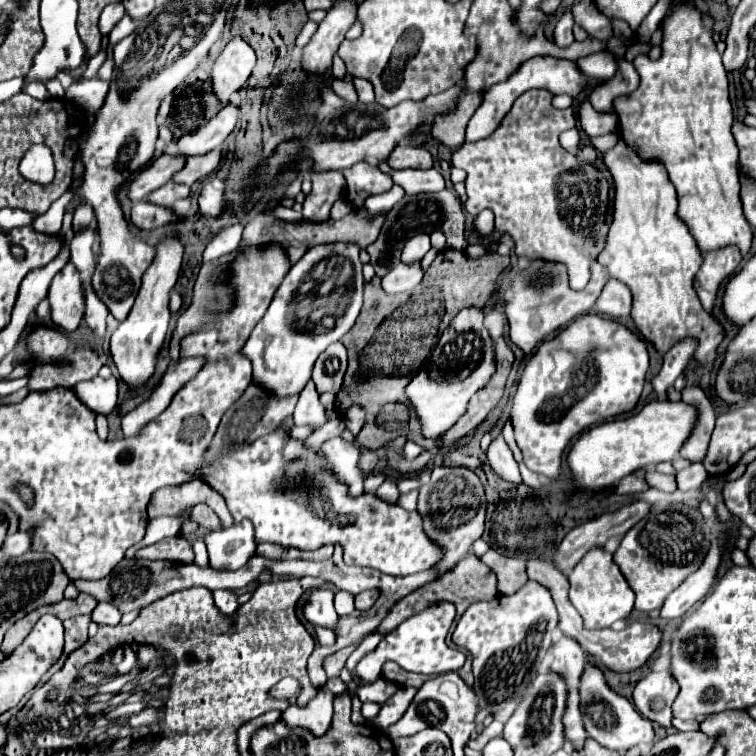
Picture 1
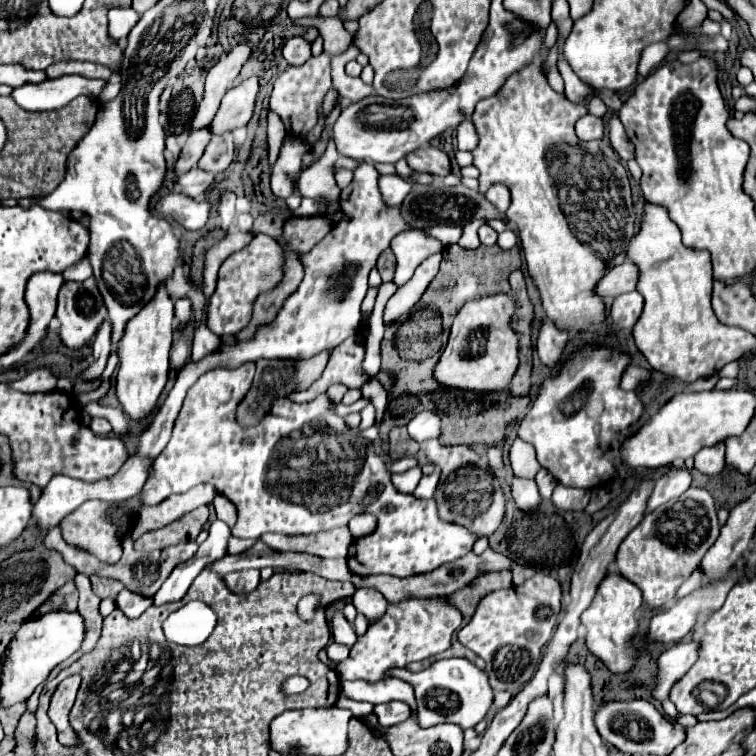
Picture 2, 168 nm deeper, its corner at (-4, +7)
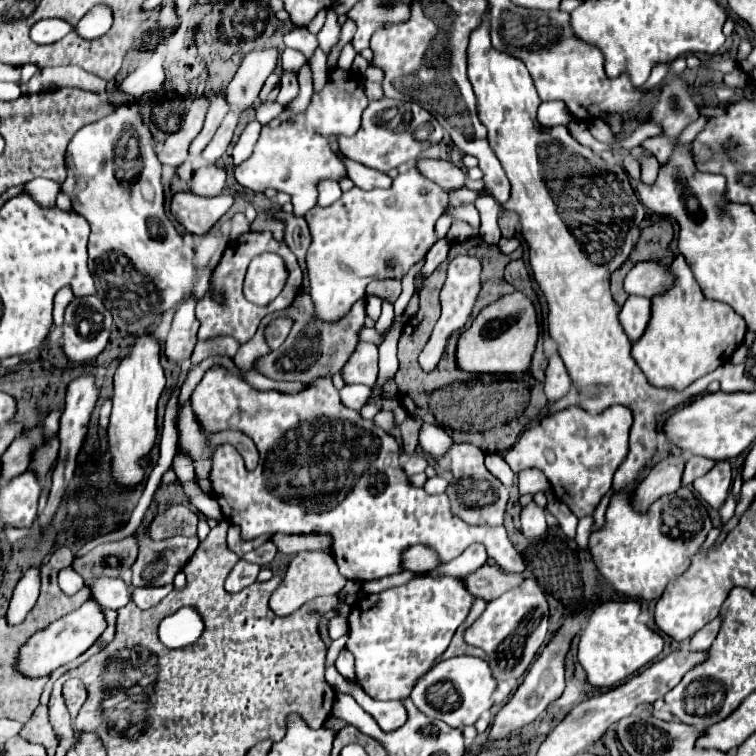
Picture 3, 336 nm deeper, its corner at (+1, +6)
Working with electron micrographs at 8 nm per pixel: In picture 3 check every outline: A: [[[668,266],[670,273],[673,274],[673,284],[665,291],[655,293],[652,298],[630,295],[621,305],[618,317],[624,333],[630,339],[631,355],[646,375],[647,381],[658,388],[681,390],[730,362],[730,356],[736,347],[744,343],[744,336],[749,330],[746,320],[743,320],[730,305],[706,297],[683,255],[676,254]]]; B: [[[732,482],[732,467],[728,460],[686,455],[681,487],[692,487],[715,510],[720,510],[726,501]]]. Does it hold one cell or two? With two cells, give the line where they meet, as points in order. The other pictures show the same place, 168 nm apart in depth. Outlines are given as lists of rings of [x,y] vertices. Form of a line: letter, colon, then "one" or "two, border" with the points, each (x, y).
A: two, border (651, 298), (650, 315), (646, 326), (639, 337), (631, 342)
B: two, border (715, 460), (712, 467), (699, 476), (691, 484), (692, 486)

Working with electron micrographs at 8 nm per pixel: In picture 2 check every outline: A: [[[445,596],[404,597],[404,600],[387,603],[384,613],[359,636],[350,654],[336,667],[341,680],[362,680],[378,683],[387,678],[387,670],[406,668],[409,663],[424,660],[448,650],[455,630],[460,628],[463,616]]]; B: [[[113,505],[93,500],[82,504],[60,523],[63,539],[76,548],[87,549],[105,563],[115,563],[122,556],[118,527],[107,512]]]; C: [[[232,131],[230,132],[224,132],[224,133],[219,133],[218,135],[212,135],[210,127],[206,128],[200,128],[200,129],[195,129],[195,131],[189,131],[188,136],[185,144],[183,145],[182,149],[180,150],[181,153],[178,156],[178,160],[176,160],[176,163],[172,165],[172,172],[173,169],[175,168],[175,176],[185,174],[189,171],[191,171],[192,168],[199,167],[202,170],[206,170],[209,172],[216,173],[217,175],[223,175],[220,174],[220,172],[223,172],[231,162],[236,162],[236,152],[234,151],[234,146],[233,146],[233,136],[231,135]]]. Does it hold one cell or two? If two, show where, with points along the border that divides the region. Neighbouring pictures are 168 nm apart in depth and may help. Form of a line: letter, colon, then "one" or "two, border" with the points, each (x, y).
A: one
B: one
C: two, border (212, 135), (196, 163), (197, 166)

